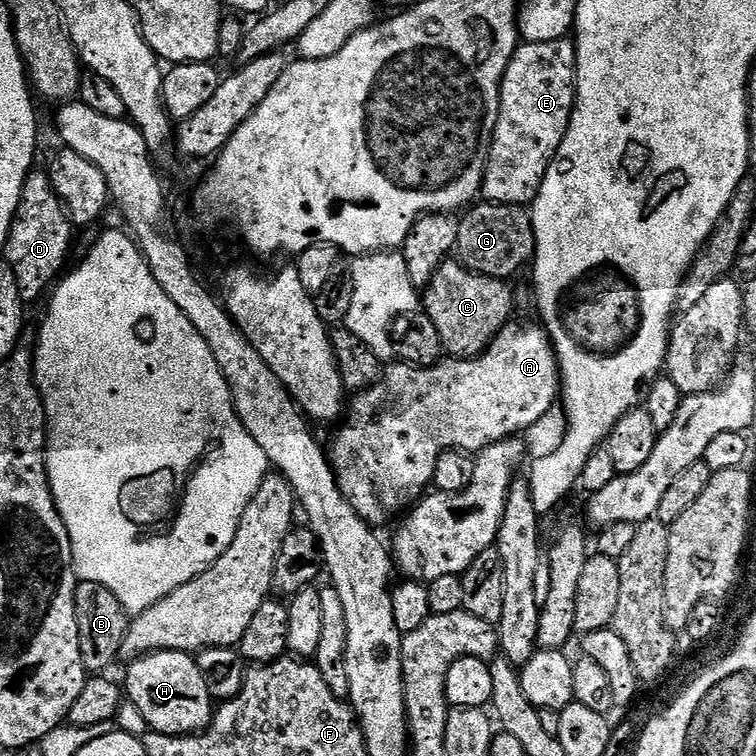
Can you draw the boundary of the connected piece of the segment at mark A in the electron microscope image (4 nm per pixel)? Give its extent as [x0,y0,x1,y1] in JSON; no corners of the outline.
[330,323,562,526]

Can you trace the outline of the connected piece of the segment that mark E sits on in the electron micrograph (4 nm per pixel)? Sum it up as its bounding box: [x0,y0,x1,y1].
[482,38,576,206]

